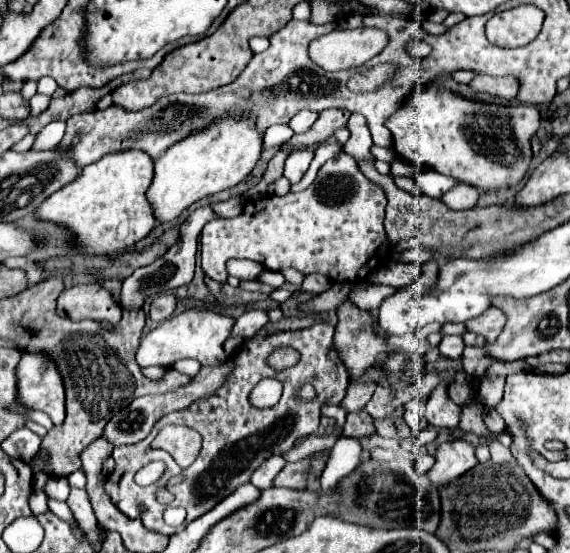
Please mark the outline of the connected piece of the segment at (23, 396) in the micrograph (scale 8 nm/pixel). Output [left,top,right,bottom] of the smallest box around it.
[17,353,65,425]

